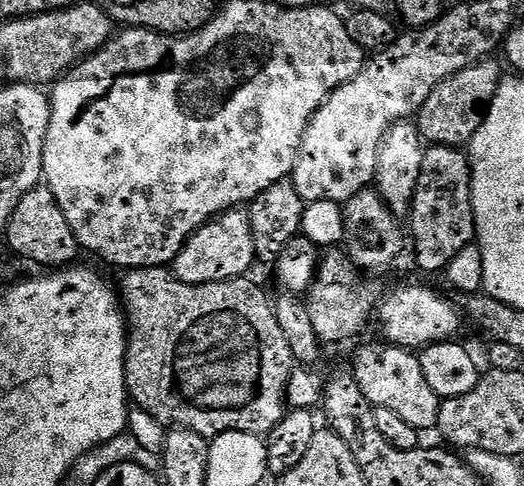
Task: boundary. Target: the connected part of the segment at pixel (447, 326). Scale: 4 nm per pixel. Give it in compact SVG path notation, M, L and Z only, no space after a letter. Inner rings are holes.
M401 285L389 298L379 305L381 333L386 342L397 345L400 349L420 351L429 345L452 342L461 329L463 313L441 293L428 289L425 285Z

